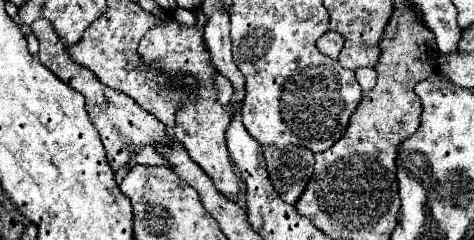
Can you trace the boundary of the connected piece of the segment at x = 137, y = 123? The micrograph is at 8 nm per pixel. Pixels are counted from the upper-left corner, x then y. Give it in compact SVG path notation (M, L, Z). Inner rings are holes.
M35 21L31 25L31 29L39 41L39 61L47 69L51 69L63 83L67 83L71 89L79 91L85 97L85 105L87 105L85 111L87 111L91 123L97 127L97 133L101 137L105 153L107 153L107 161L113 171L129 165L131 157L137 155L143 147L161 145L161 141L169 139L165 125L161 125L161 121L157 121L157 117L153 117L149 111L141 109L129 95L105 87L93 73L89 73L89 69L71 61L65 45L61 45L61 41L57 39L49 21Z

